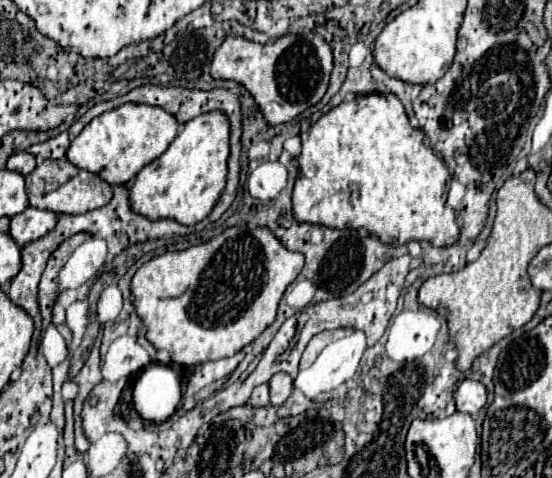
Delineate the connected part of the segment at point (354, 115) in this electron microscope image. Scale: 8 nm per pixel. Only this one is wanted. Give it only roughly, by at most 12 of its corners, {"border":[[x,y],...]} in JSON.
{"border":[[393,94],[301,134],[299,222],[459,238],[451,174]]}

